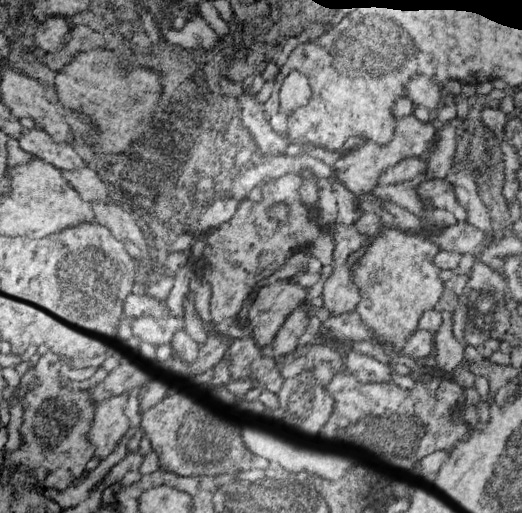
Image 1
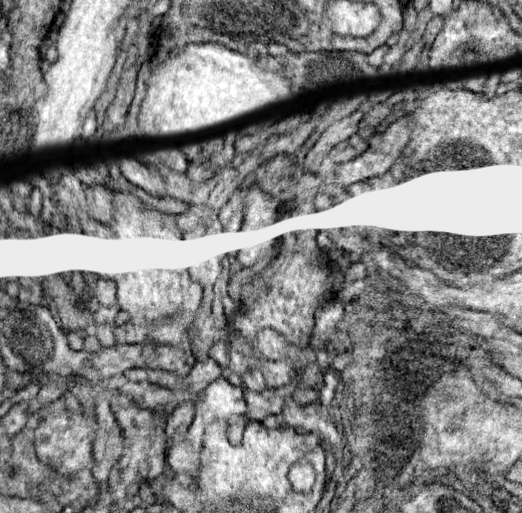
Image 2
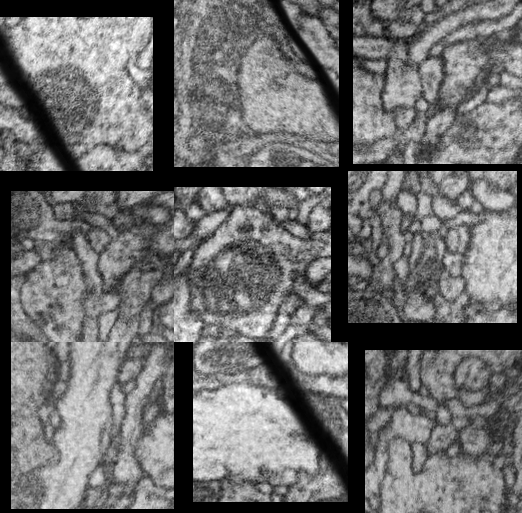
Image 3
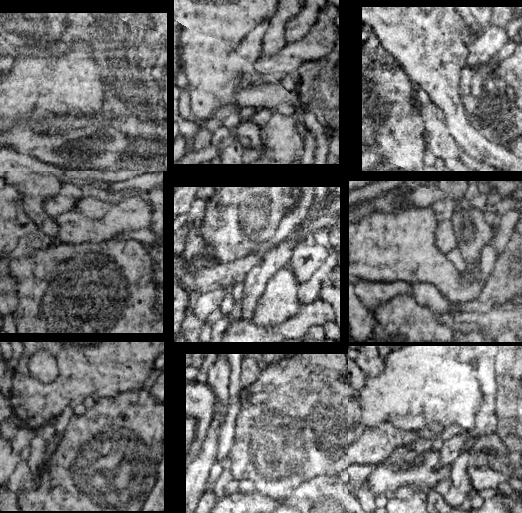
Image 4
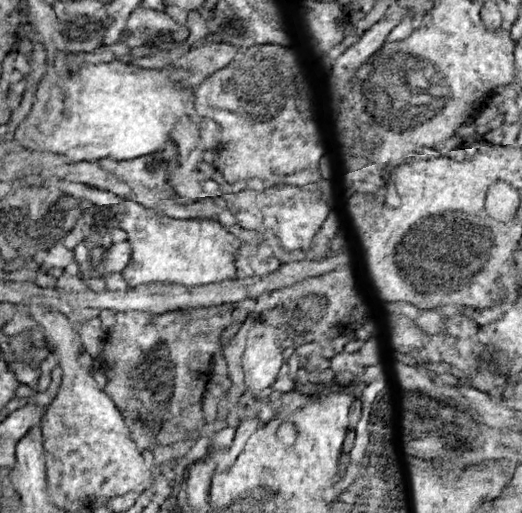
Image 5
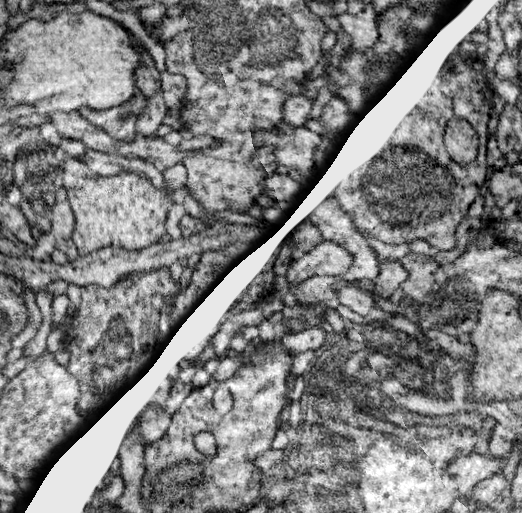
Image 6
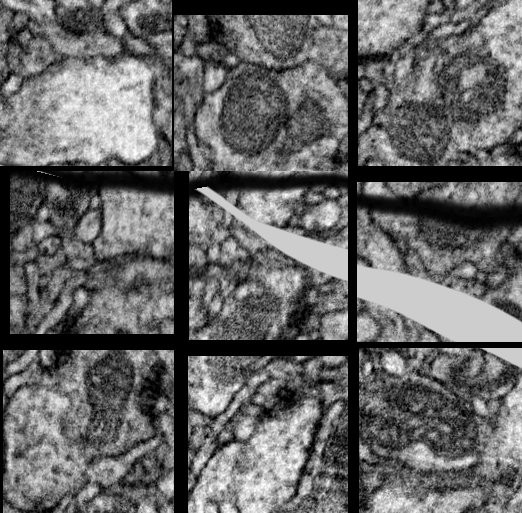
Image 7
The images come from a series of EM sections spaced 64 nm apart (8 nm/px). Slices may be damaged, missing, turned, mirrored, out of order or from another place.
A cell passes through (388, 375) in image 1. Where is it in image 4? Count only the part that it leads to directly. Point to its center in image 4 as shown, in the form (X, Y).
(428, 296)

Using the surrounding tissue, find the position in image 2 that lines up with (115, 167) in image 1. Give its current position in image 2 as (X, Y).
(466, 345)

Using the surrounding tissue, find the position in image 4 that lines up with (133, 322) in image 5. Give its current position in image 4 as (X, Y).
(403, 157)

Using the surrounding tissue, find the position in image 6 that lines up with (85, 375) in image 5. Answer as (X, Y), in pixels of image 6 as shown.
(54, 354)

